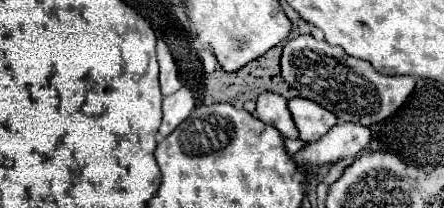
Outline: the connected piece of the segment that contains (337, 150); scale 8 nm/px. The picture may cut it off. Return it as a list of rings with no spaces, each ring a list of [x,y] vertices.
[[[355,122],[335,124],[321,140],[307,144],[295,154],[297,164],[333,164],[347,156],[357,156],[371,140],[371,130]]]

